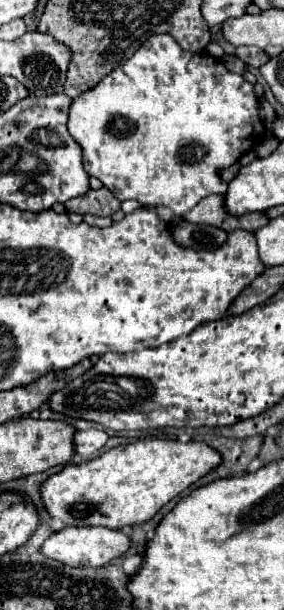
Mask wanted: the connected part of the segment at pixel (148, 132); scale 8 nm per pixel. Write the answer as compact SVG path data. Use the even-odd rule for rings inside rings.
M154 35L154 37L150 37L122 67L116 67L94 89L84 91L84 95L80 95L78 99L74 99L74 103L70 107L68 131L70 131L70 135L76 139L76 143L84 151L84 169L86 169L86 173L90 177L100 179L102 185L108 187L118 201L134 199L142 207L164 205L164 207L172 209L176 217L182 217L182 215L186 215L186 211L192 211L194 205L200 199L204 199L206 195L224 193L228 189L228 185L220 177L222 169L232 167L242 155L250 153L256 145L260 145L260 141L264 139L264 133L266 133L262 117L258 113L258 97L254 95L254 85L248 83L242 75L230 73L218 59L214 59L206 51L202 51L202 53L188 53L188 51L184 51L170 35Z

